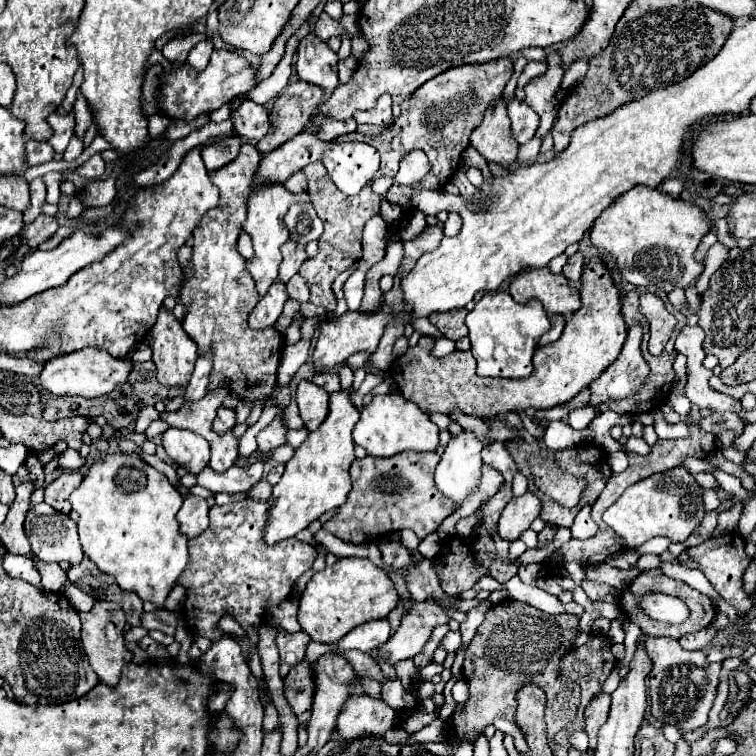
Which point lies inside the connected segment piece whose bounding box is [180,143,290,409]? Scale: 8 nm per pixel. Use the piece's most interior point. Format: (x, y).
(218, 298)

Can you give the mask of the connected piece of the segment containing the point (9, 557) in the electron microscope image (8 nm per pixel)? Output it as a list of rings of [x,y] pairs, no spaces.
[[[6,551],[2,565],[10,577],[24,579],[34,587],[40,587],[40,575],[38,575],[38,569],[34,567],[32,555],[14,555]]]

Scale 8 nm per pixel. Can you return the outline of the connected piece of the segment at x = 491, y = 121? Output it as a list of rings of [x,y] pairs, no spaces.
[[[502,101],[488,109],[488,115],[484,115],[480,127],[476,127],[470,135],[470,143],[488,163],[496,163],[508,169],[516,161],[518,143],[512,137],[510,119],[506,115],[506,105]]]

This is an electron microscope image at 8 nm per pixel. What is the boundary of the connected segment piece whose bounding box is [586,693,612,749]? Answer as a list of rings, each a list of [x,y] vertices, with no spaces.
[[[598,693],[590,705],[586,707],[586,733],[590,737],[590,747],[596,747],[596,735],[598,729],[608,721],[608,711],[610,711],[610,701],[612,697],[606,693]]]

